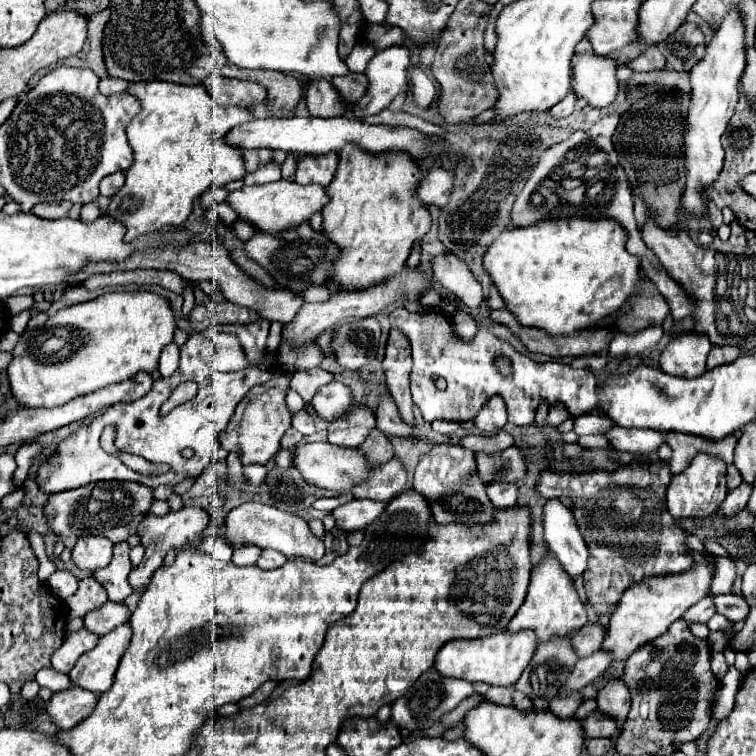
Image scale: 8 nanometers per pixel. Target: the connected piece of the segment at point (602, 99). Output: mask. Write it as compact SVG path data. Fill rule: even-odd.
M576 54L572 60L572 90L578 100L586 100L590 106L608 106L620 92L616 78L618 62L600 54Z

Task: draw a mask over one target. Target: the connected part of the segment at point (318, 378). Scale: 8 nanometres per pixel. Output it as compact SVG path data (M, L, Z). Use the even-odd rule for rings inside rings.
M322 368L296 370L296 372L292 374L290 388L296 390L296 392L304 398L306 404L310 404L312 398L316 396L316 392L318 392L322 386L326 386L326 384L330 384L330 382L334 382L334 380L336 380L334 374L330 374L330 372L322 370Z

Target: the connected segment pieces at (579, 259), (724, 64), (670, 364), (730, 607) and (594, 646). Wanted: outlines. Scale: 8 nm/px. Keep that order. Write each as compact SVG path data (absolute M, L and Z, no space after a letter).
M556 218L556 220L540 220L536 222L534 226L526 226L526 228L512 228L512 230L504 230L498 240L494 240L494 244L490 246L490 250L486 252L484 256L484 268L486 272L492 276L492 282L496 284L500 296L504 298L506 302L506 308L518 318L518 322L526 324L526 326L536 326L536 328L542 328L546 330L548 334L554 334L554 336L560 336L560 334L572 334L576 330L582 330L582 328L590 328L594 324L598 324L602 318L608 318L612 316L616 310L622 308L622 304L632 296L638 280L640 280L640 258L630 254L626 250L626 242L628 242L628 234L626 230L622 228L622 224L618 224L616 220L606 220L606 218L600 218L600 220L588 220L588 218Z
M732 10L724 16L712 40L706 44L704 58L690 70L692 104L688 110L688 132L684 138L688 178L682 196L682 208L686 212L694 212L694 214L704 212L700 190L704 186L710 186L716 180L718 172L722 170L724 148L720 138L726 132L728 122L736 112L744 68L746 68L746 24L744 24L744 16L738 10Z
M676 334L660 354L660 368L680 378L702 376L710 350L712 342L706 334Z
M726 594L726 596L714 596L718 614L724 614L726 618L730 618L732 622L740 622L748 616L750 606L744 598L736 596L736 594Z
M586 624L584 628L572 634L574 648L580 658L586 658L588 654L600 650L604 638L606 638L606 626L602 624Z

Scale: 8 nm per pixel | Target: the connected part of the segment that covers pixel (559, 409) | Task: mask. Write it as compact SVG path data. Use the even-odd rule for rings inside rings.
M558 404L558 406L552 406L550 408L550 414L547 417L547 424L551 427L557 427L564 420L574 420L576 416L570 416L570 412L566 410L566 406L562 406L562 404Z

